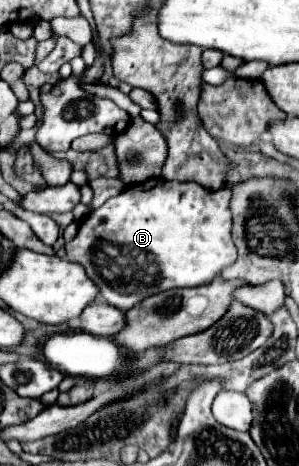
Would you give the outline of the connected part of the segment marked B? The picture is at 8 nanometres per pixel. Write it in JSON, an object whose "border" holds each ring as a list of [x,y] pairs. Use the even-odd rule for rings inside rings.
{"border":[[[151,178],[143,184],[129,186],[83,220],[77,236],[65,244],[67,260],[79,262],[101,288],[101,298],[121,310],[131,310],[139,300],[165,290],[209,284],[223,268],[237,260],[237,248],[231,240],[229,198],[231,192],[211,192],[197,182]]]}

